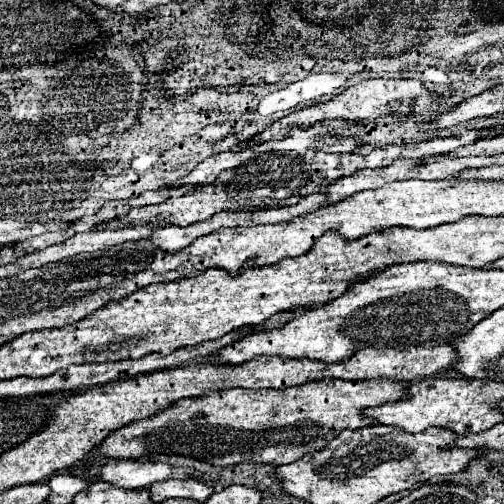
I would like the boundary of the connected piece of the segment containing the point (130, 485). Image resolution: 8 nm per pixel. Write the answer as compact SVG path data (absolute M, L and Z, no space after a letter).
M110 461L100 471L102 481L128 491L144 489L152 483L166 479L188 479L188 477L192 477L190 469L146 461Z

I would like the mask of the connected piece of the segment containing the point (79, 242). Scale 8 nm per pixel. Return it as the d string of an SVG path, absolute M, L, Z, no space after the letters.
M146 223L146 225L126 225L126 227L118 227L118 229L100 229L100 231L76 233L72 239L68 239L64 243L56 243L52 247L28 253L28 255L20 257L16 263L22 269L42 267L48 261L58 261L58 259L72 257L78 253L94 253L94 251L102 251L106 247L122 245L122 243L134 241L134 239L140 241L140 239L150 237L152 231L154 231L154 225Z

